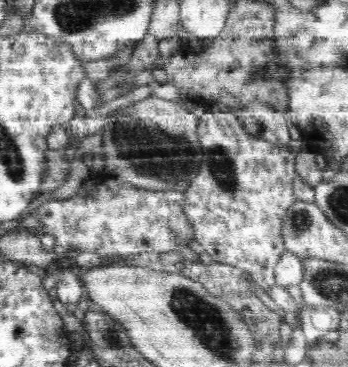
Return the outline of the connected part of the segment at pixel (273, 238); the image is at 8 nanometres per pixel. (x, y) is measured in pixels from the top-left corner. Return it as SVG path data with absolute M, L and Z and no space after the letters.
M205 112L198 119L196 134L202 147L202 164L184 192L183 206L187 221L194 228L194 241L204 247L212 262L230 265L248 273L253 282L267 292L275 286L275 269L286 251L282 220L297 200L293 193L297 151L288 145L275 145L248 133L232 112Z

